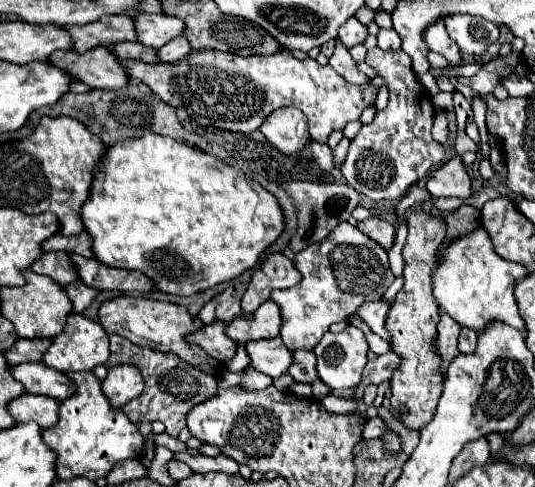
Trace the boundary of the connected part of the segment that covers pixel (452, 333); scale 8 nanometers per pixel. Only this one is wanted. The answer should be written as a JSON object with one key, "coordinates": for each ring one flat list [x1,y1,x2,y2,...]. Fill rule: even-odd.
{"coordinates":[[441,311,441,321,439,321,439,335,437,335,437,345,439,345,439,351,443,355,443,369,447,369,449,361,459,355,457,351,457,337,459,337,459,323,455,319,451,319,447,313]]}

